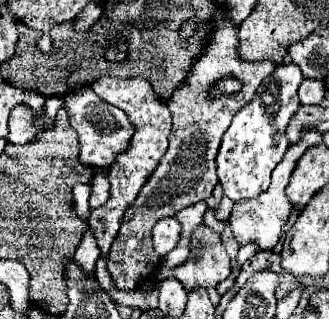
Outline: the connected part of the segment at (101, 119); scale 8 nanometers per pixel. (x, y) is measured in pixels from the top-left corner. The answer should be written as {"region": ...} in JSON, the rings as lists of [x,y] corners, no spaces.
{"region":[[[82,87],[66,95],[64,107],[68,109],[70,125],[78,131],[80,137],[80,163],[88,167],[110,167],[110,163],[114,163],[114,159],[130,145],[134,127],[128,115],[122,113],[118,107],[112,107],[102,101],[90,87]]]}

